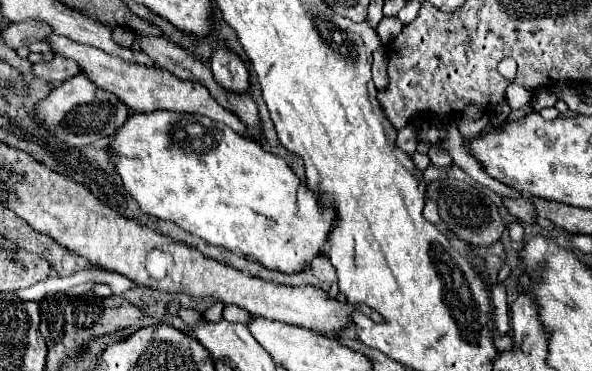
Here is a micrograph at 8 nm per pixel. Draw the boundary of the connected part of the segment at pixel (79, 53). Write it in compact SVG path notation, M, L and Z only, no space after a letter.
M51 34L47 38L53 46L53 52L65 58L73 58L79 66L81 72L95 82L97 86L101 86L103 90L115 94L117 98L121 98L131 110L135 112L157 112L157 110L171 110L171 112L191 112L191 114L203 114L209 116L211 120L217 120L221 124L227 124L233 132L241 134L241 136L249 136L247 134L247 126L231 112L221 108L221 104L209 94L209 90L205 90L205 86L201 86L199 82L189 82L189 80L181 80L175 74L161 70L161 68L147 68L135 62L125 62L123 58L105 54L103 50L97 50L93 46L85 46L85 44L77 44L71 38L65 36L57 36Z

